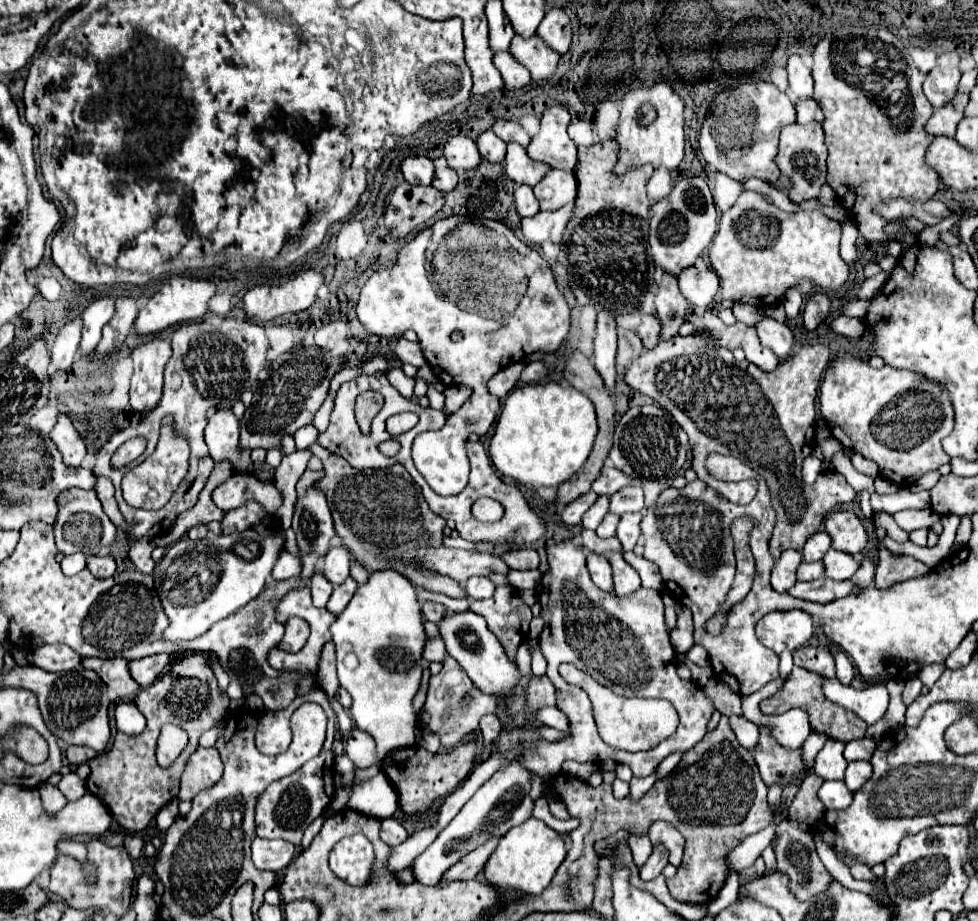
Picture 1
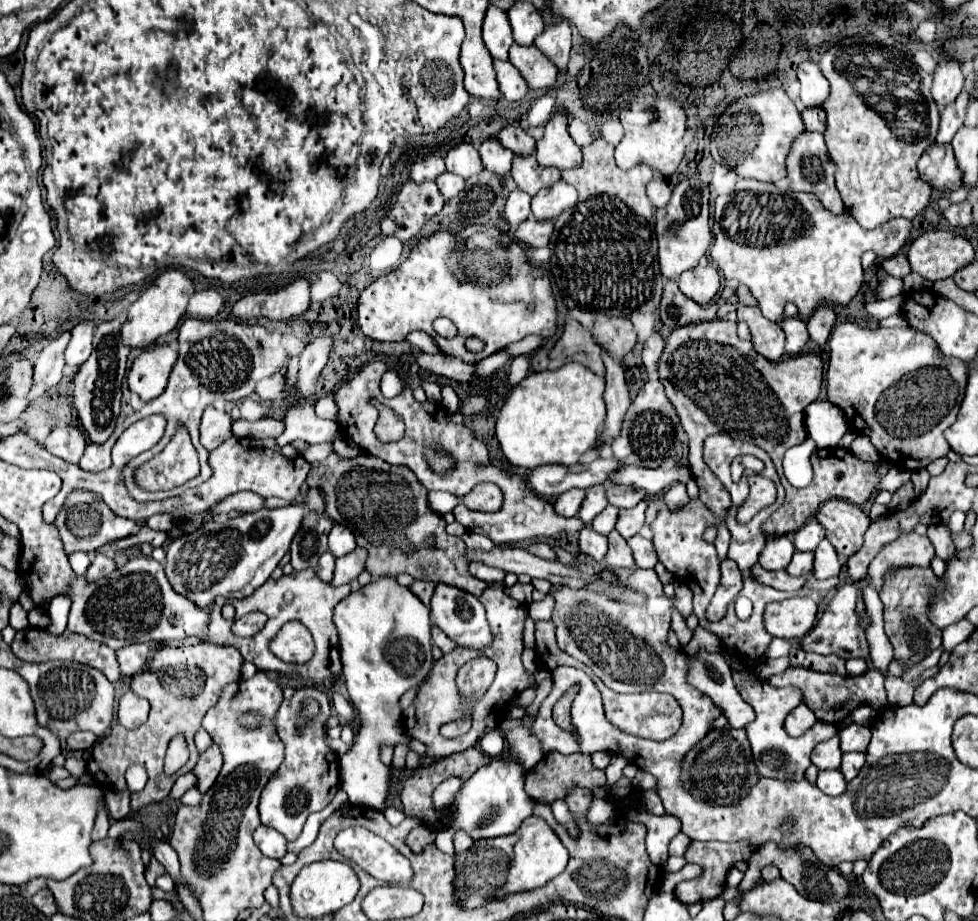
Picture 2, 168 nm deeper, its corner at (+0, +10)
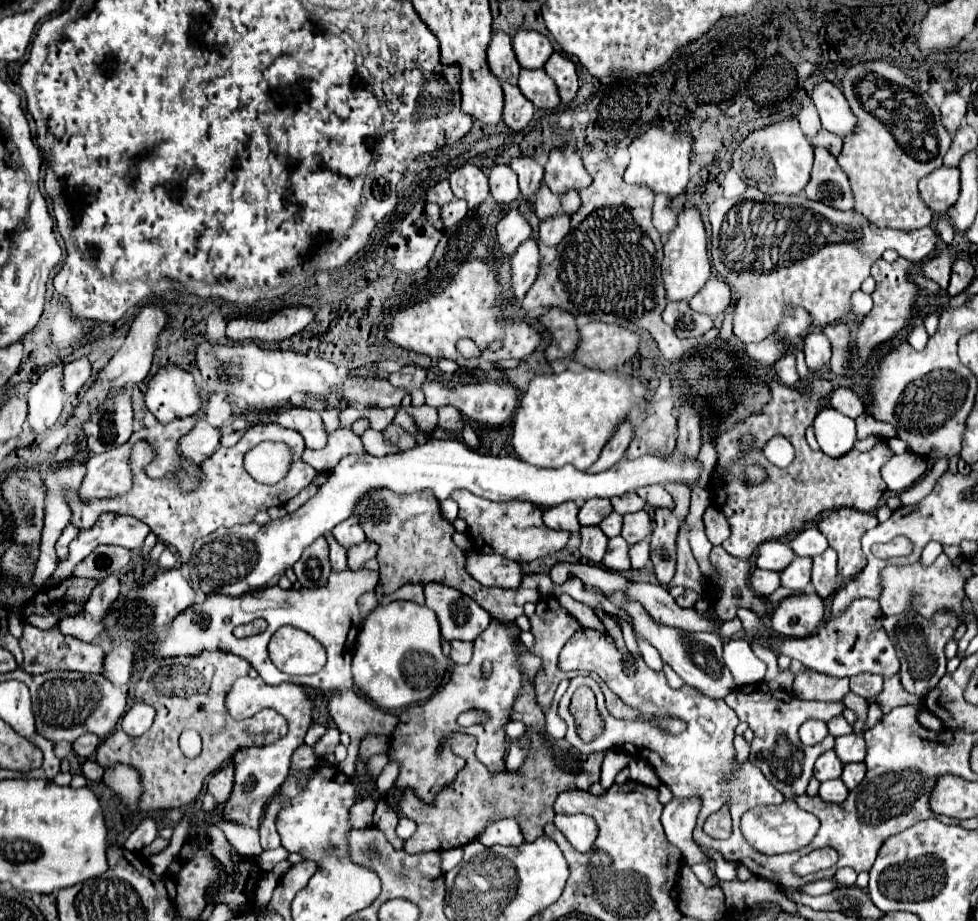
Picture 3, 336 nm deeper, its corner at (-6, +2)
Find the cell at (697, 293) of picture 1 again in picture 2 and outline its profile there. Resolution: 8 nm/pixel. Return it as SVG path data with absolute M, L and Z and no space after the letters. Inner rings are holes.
M703 262L703 264L695 266L693 272L687 270L681 274L679 288L691 300L697 300L699 304L707 304L719 292L719 274L709 262Z

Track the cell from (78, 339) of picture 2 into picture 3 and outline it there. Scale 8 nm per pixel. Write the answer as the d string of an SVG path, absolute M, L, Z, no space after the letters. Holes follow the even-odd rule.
M87 358L65 364L63 366L63 392L77 394L79 388L89 380L89 376L91 376L91 362Z

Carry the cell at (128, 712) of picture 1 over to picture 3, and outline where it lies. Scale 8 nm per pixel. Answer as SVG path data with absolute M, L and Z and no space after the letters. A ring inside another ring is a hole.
M135 702L123 716L121 720L121 728L125 734L129 736L141 736L145 734L151 724L153 724L153 716L155 716L155 710L149 706L149 704L143 704L143 702Z

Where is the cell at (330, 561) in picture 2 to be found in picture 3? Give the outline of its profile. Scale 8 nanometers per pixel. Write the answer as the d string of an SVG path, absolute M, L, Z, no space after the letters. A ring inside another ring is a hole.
M331 532L325 534L325 540L329 544L329 560L333 570L345 570L347 568L347 550L335 540L335 536Z

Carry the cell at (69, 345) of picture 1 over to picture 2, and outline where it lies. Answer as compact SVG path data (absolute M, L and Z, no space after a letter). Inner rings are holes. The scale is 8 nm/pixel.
M65 330L61 336L57 336L53 342L49 342L41 350L39 358L33 362L35 388L39 386L39 390L49 390L59 384L59 380L63 378L63 368L65 368L63 350L69 344L69 338L71 338L71 332Z

